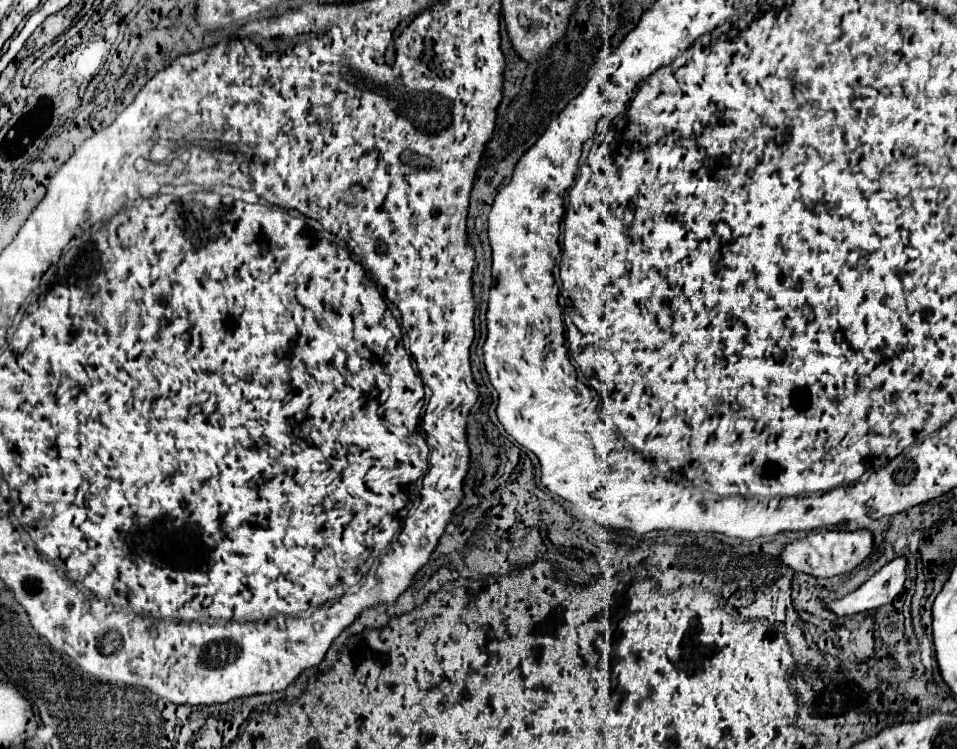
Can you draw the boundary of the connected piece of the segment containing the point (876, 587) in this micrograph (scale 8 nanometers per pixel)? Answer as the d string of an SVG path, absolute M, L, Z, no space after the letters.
M898 556L882 566L872 578L868 578L858 590L836 602L838 616L850 616L866 612L892 602L904 588L906 580L906 558Z

